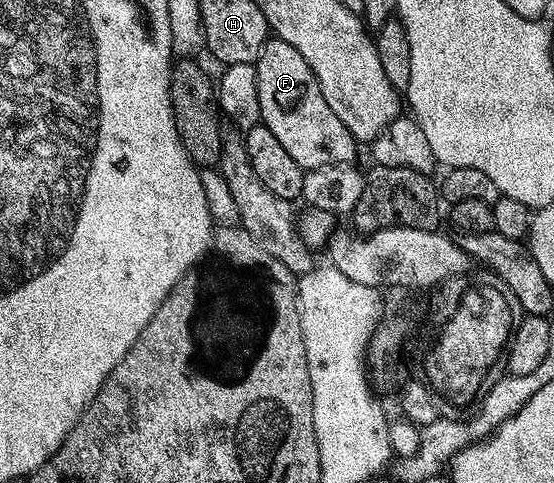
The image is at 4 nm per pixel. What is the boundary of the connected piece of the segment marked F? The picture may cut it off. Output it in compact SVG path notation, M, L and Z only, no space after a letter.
M277 37L267 38L256 60L256 81L261 126L272 129L276 141L288 149L292 161L296 161L303 169L355 162L359 144L340 118L332 113L308 62L292 45Z

